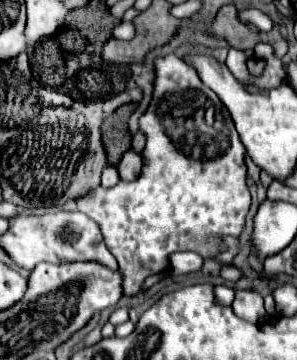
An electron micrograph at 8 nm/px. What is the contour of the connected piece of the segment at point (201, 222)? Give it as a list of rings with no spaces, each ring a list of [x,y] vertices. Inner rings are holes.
[[[168,54],[164,58],[158,58],[156,60],[156,86],[154,86],[154,98],[146,110],[146,114],[140,118],[140,130],[146,134],[146,146],[144,146],[144,152],[142,152],[142,158],[144,158],[144,166],[142,166],[142,174],[132,180],[132,182],[124,182],[120,180],[114,188],[102,188],[102,186],[96,186],[94,190],[90,190],[86,196],[78,196],[76,204],[78,204],[78,210],[84,212],[86,216],[90,216],[92,220],[98,222],[100,230],[102,230],[102,236],[104,236],[104,242],[106,242],[106,248],[112,252],[112,256],[118,260],[118,266],[124,274],[124,294],[126,296],[134,296],[142,290],[142,284],[148,276],[152,274],[160,274],[164,270],[168,270],[170,266],[170,254],[172,252],[182,252],[182,250],[192,250],[196,254],[200,254],[204,260],[210,260],[214,256],[218,256],[220,252],[226,250],[226,246],[222,244],[222,238],[224,236],[234,236],[238,238],[242,228],[244,228],[244,222],[246,222],[246,214],[248,214],[248,208],[250,208],[250,192],[248,192],[248,186],[246,186],[246,162],[244,162],[244,154],[246,154],[246,148],[244,144],[240,142],[238,138],[238,132],[234,128],[234,122],[230,118],[230,112],[226,110],[226,106],[222,104],[222,100],[208,88],[202,84],[198,72],[186,64],[180,56],[176,54]]]

